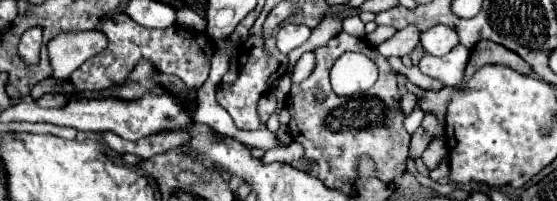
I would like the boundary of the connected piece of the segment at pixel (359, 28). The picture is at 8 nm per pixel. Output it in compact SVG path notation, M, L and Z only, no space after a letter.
M358 16L346 18L346 20L344 20L344 24L342 24L342 30L344 30L344 32L348 32L350 36L364 38L364 22L362 22Z

